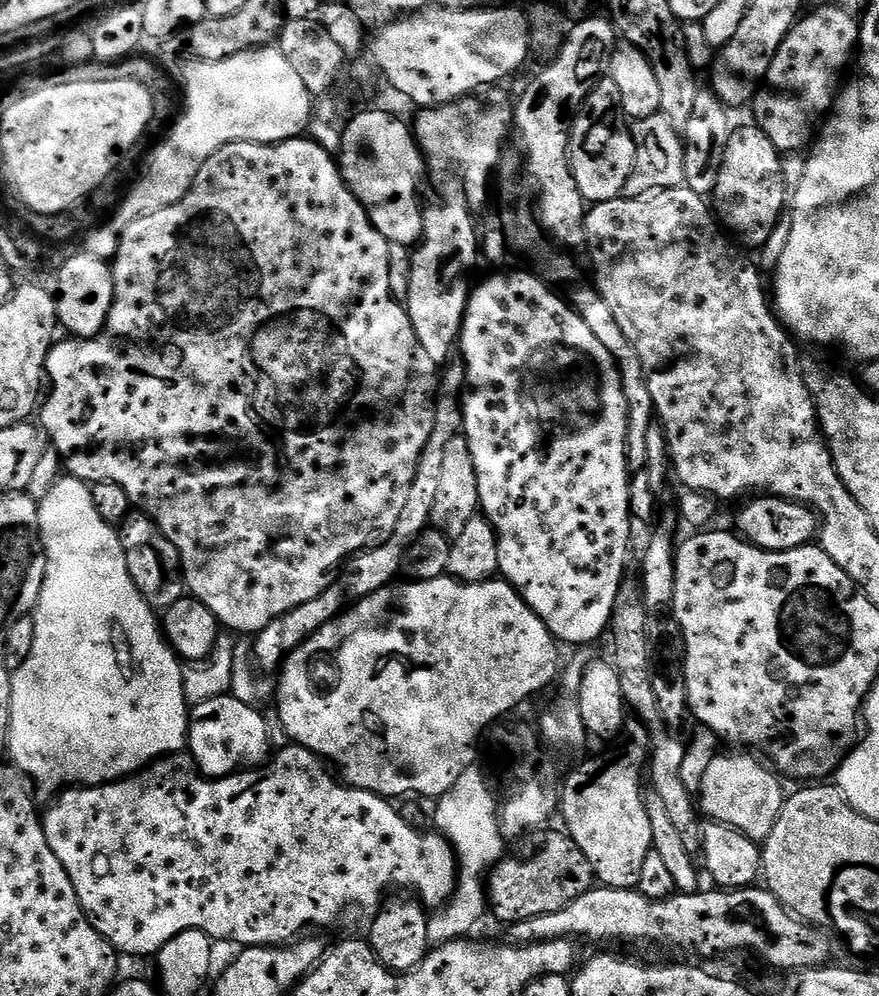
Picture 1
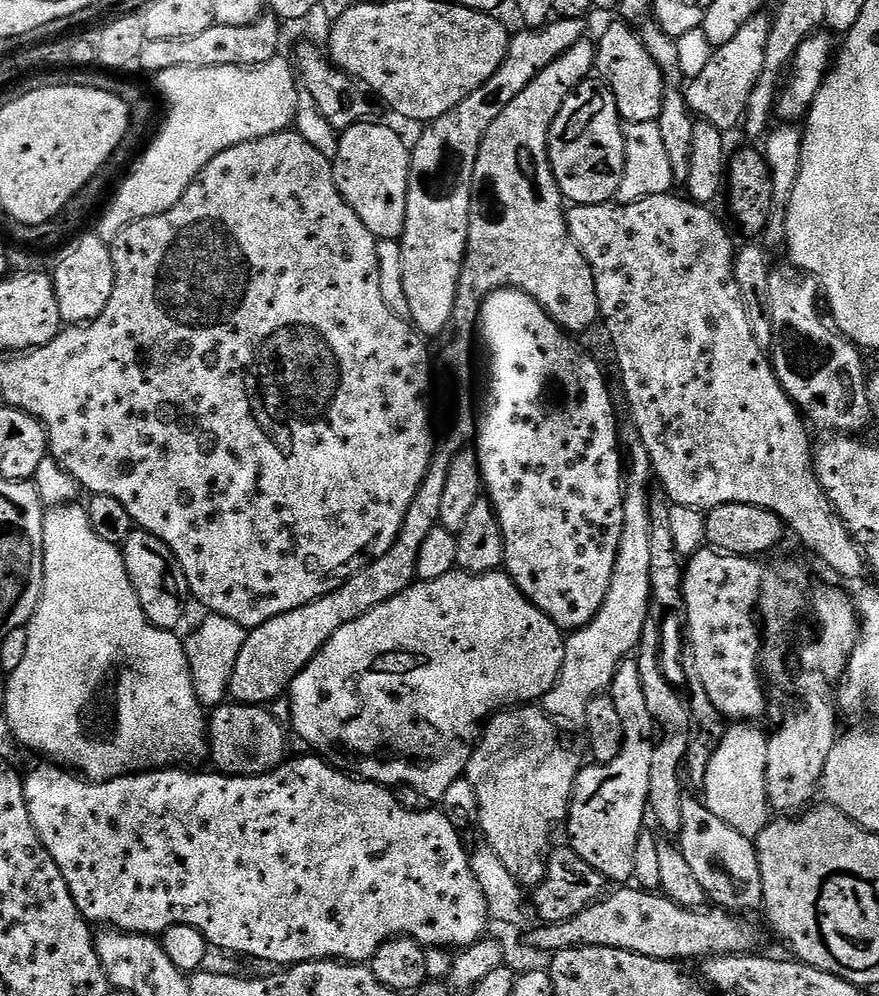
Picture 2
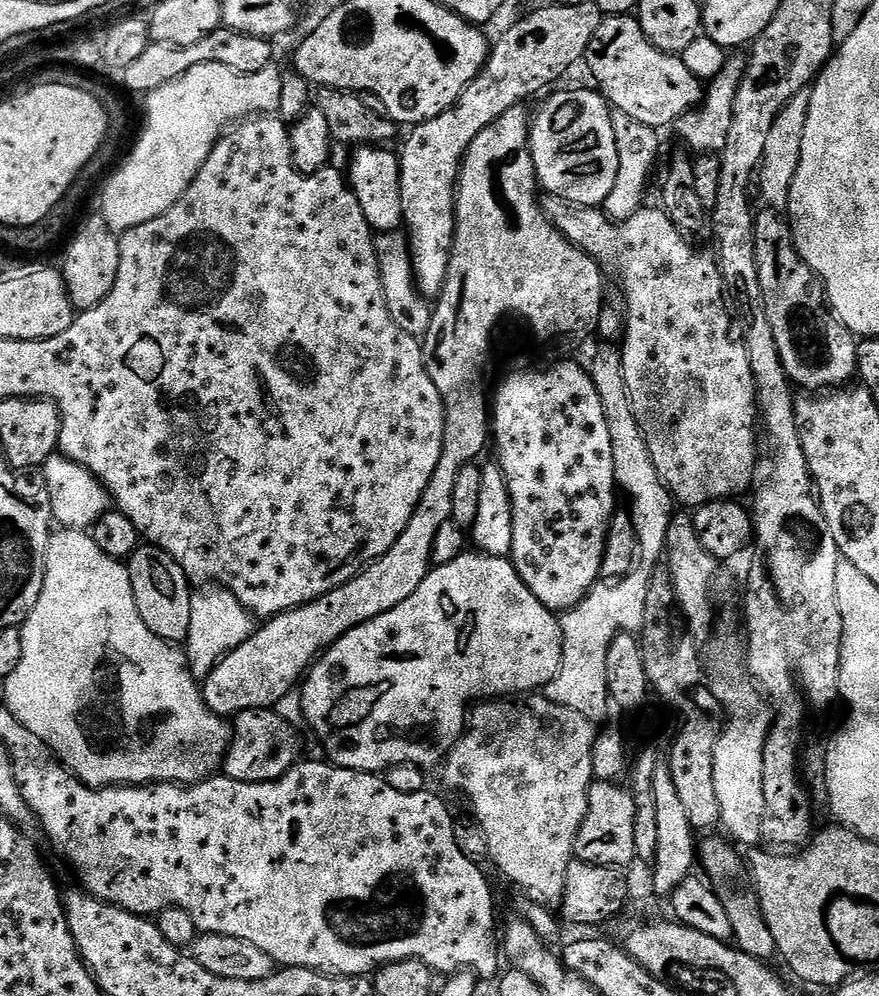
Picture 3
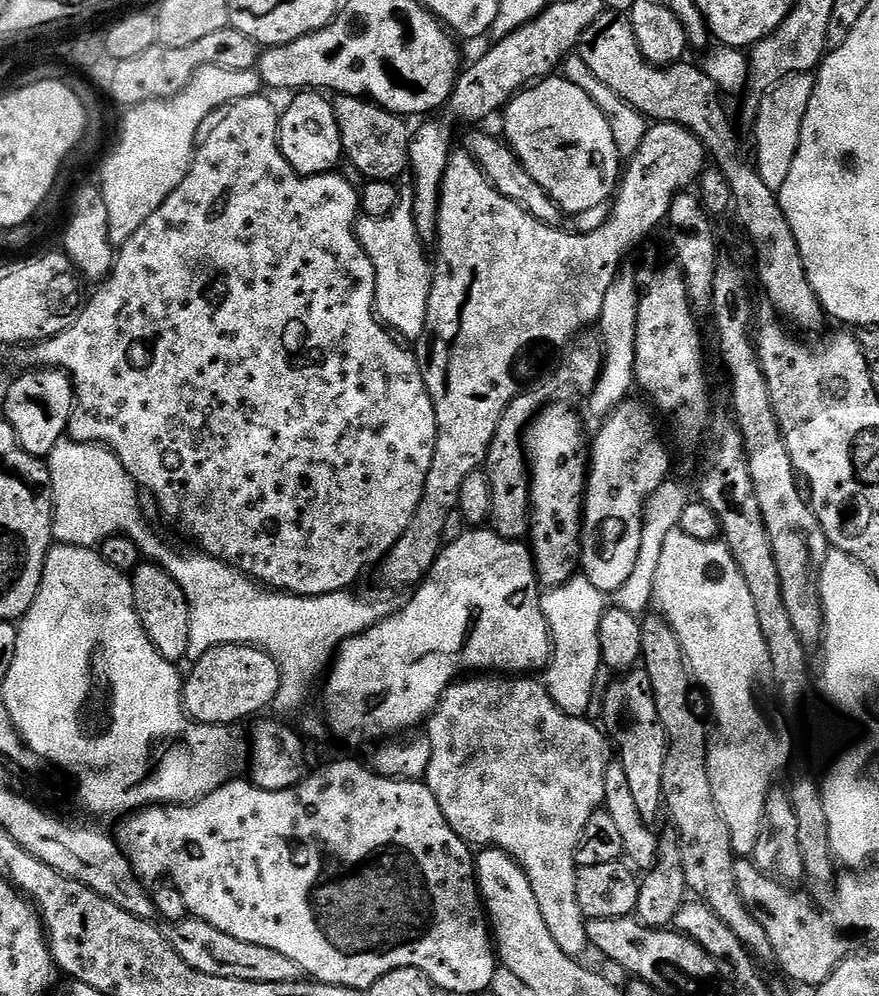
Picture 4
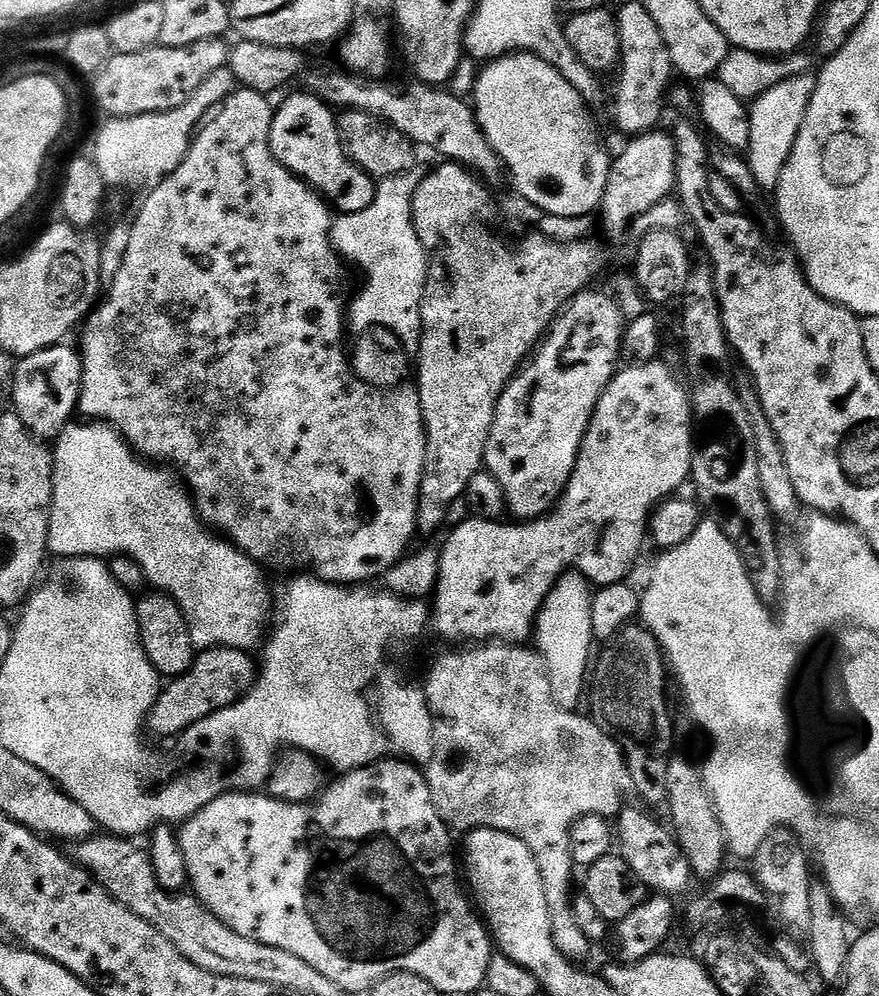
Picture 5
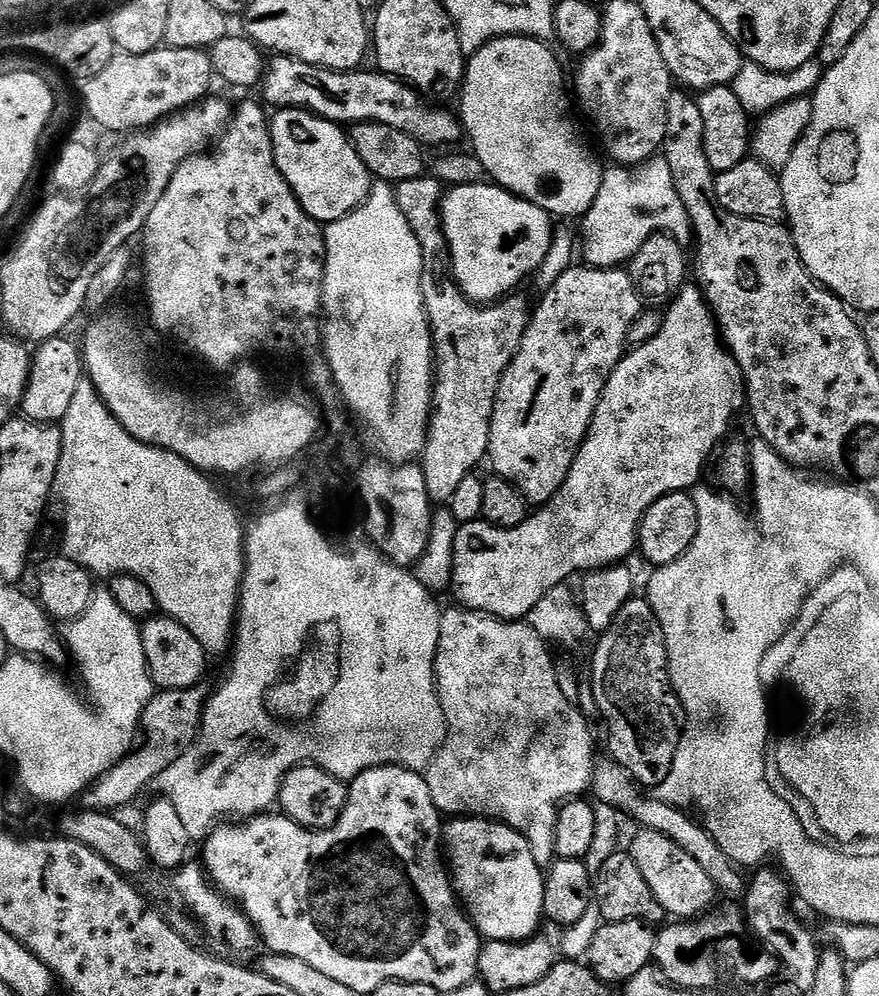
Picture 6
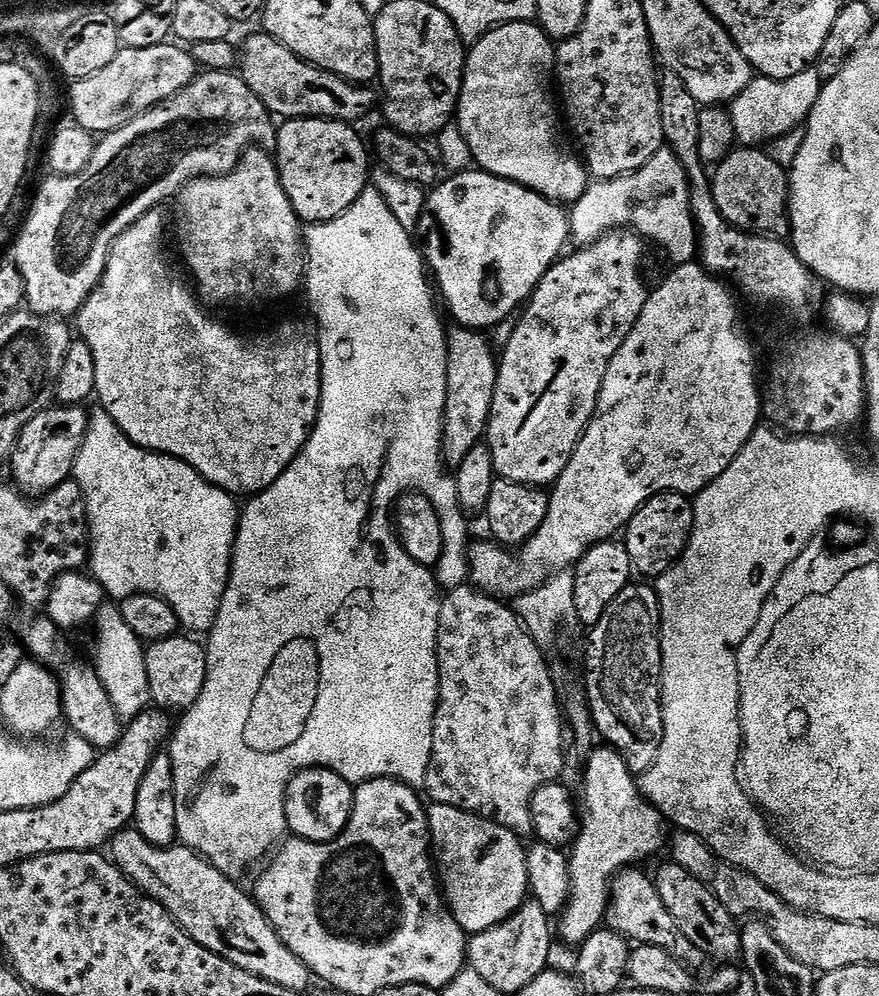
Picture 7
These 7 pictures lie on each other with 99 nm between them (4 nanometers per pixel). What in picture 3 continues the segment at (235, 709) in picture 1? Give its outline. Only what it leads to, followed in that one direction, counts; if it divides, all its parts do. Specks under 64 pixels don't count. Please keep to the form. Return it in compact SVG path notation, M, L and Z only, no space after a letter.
M271 708L246 710L235 716L230 724L228 750L222 761L223 775L238 782L261 784L286 775L297 763L296 732Z

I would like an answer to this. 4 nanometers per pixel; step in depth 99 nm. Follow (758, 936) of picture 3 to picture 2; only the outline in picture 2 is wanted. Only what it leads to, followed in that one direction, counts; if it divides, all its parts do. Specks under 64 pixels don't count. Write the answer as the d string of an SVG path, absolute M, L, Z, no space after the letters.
M685 793L681 800L681 830L678 846L697 875L709 899L717 906L735 912L756 911L763 905L761 867L758 866L755 841L734 830L710 811L697 795Z

